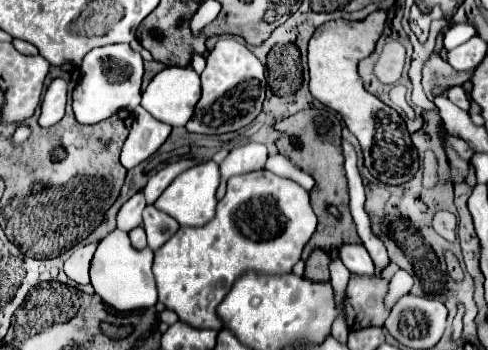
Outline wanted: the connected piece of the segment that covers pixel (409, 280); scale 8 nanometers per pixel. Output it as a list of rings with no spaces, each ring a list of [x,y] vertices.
[[[399,270],[389,284],[389,294],[385,296],[385,304],[393,306],[397,302],[397,298],[401,298],[403,294],[409,294],[409,290],[413,288],[413,276],[405,270]]]

